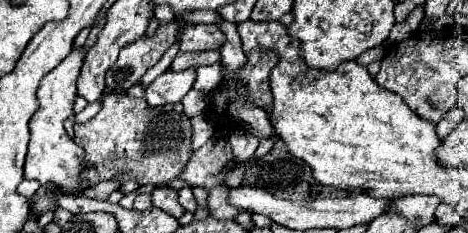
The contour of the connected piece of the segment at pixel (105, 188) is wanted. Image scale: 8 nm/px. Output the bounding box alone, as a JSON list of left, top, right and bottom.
[84,180,122,200]

